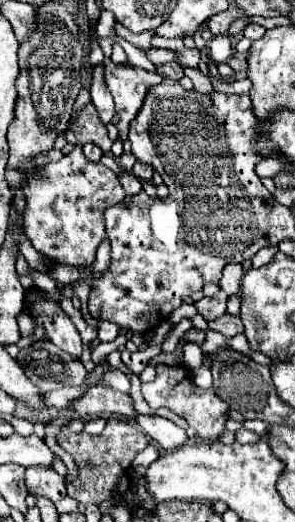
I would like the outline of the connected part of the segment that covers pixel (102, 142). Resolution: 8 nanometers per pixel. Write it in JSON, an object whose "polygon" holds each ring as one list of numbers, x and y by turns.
{"polygon":[[87,104,75,120,69,122,69,128,67,128,67,142,71,144,87,144,87,142,93,142,97,144,105,154,111,152,111,140,107,136,107,128,105,124,101,122,99,114,97,114,97,108,93,104]]}

